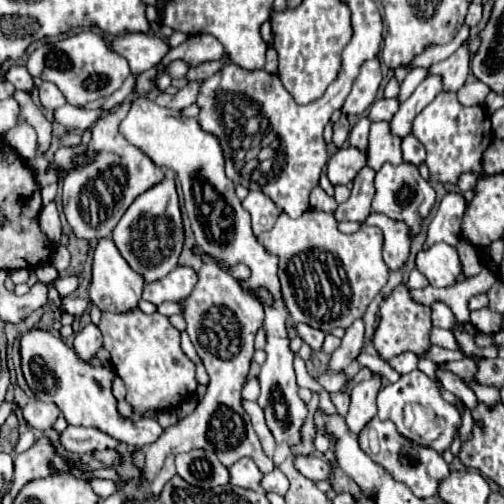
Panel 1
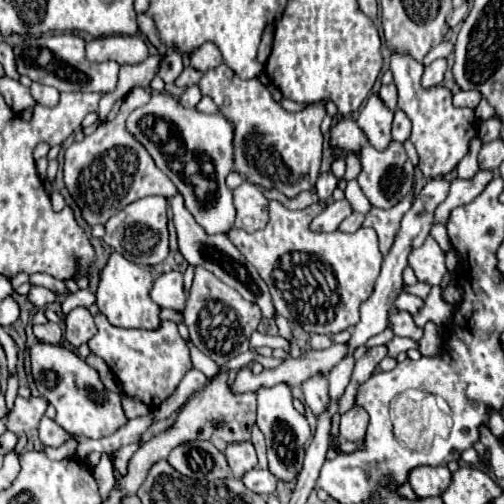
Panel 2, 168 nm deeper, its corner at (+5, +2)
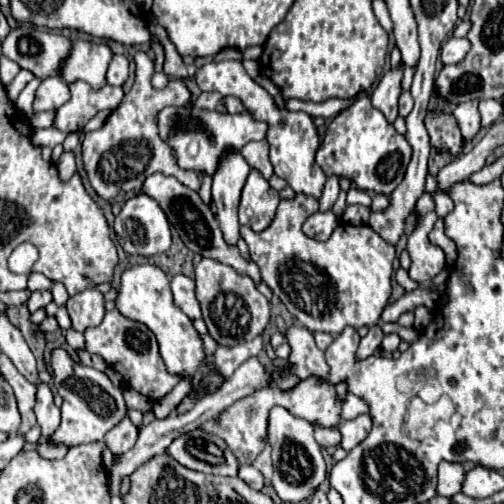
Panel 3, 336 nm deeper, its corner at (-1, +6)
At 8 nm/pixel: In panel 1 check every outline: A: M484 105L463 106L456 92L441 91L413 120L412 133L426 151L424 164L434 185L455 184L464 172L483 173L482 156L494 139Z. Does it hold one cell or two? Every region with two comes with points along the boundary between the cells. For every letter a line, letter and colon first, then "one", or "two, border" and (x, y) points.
A: one

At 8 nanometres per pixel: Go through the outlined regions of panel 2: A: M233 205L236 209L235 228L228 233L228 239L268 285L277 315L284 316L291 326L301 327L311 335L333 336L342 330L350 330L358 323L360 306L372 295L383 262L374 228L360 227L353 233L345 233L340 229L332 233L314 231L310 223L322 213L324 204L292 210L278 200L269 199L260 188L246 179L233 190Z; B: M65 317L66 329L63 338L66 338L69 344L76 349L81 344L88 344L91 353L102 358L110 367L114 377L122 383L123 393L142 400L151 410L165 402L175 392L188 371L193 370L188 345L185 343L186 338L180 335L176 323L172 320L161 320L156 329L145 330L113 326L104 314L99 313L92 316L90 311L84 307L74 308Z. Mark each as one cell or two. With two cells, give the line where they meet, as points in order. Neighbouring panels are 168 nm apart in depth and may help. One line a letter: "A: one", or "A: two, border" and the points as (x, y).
A: two, border (269, 199), (266, 225), (250, 232), (235, 227)
B: two, border (93, 316), (97, 331), (87, 343)

